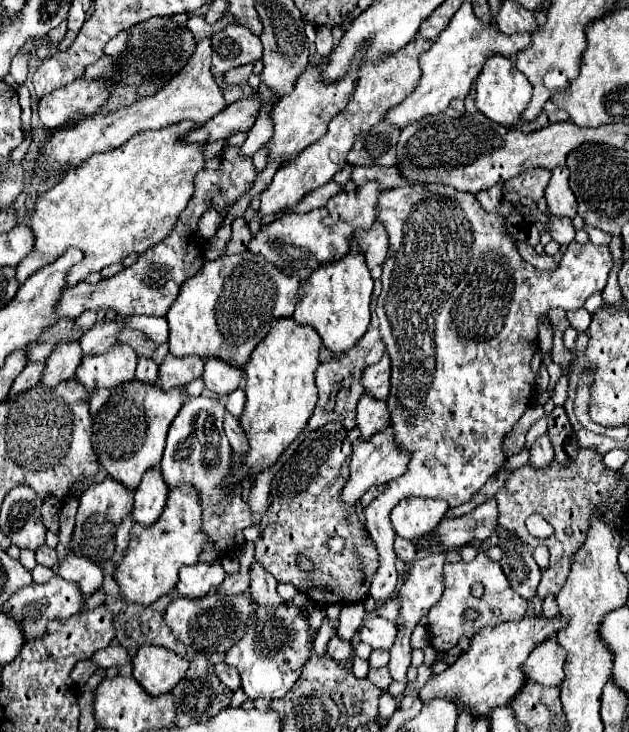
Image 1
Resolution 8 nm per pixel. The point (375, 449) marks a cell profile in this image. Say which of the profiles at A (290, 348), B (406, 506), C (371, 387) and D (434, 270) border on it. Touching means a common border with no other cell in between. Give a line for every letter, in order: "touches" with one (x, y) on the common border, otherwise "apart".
A: apart
B: apart
C: apart
D: touches (401, 449)

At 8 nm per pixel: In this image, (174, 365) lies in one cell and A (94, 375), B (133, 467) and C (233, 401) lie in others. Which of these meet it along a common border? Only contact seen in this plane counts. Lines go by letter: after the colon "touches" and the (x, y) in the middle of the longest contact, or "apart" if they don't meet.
A: apart
B: touches (168, 390)
C: apart

